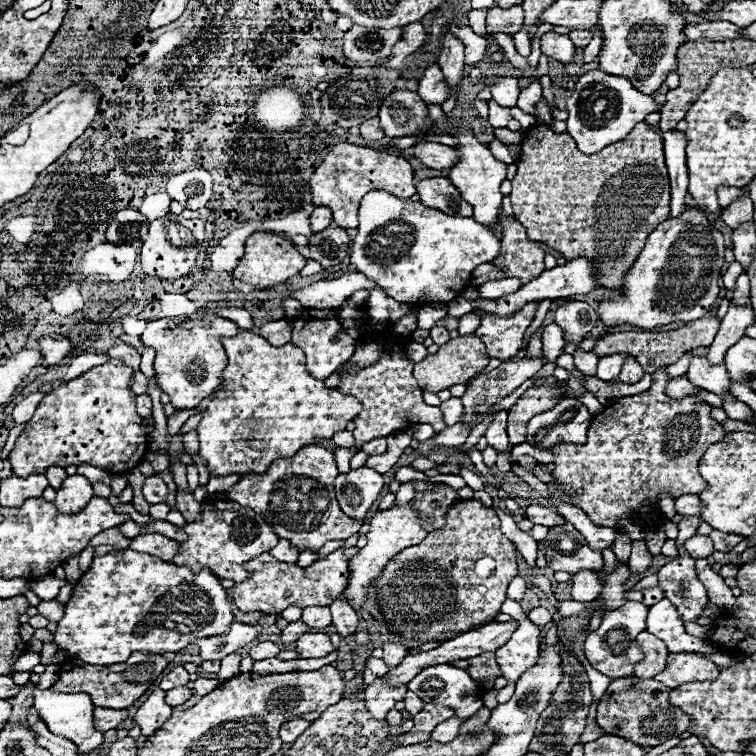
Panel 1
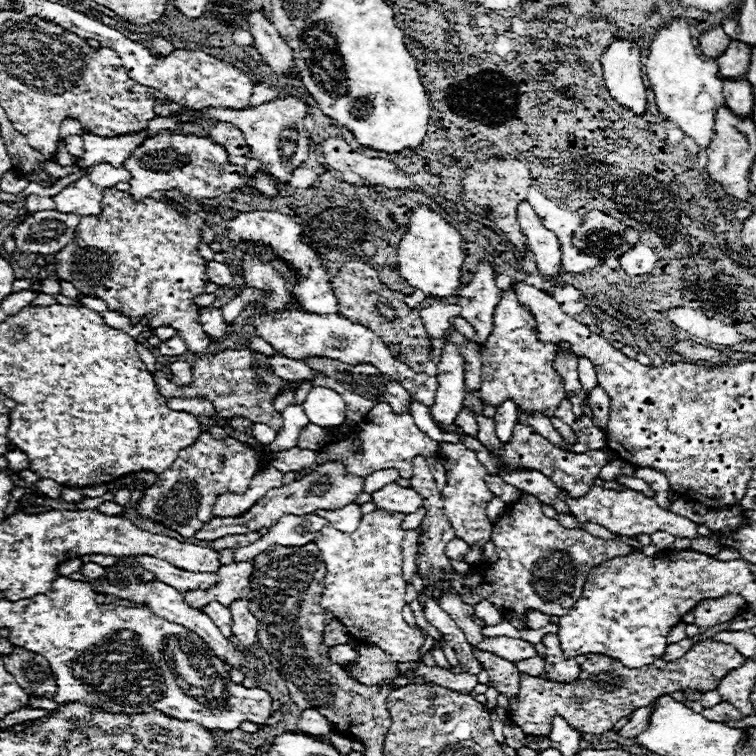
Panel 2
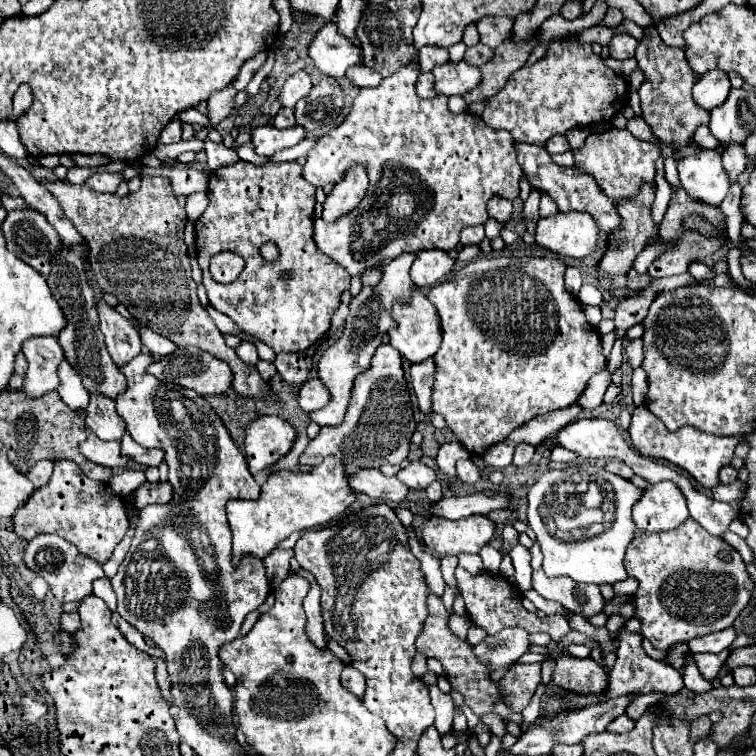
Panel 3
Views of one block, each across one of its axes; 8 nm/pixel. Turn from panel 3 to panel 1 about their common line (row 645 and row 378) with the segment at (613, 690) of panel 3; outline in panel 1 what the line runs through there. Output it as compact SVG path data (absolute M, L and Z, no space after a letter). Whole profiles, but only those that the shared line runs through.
M628 356L628 358L624 360L624 364L622 364L622 370L620 370L618 380L620 380L622 384L636 384L636 382L642 380L644 374L646 374L646 372L642 370L642 366L640 366L632 356Z

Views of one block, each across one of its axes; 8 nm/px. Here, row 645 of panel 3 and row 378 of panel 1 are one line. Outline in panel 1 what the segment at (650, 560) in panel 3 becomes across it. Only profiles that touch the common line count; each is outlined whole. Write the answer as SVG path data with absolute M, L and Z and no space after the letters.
M666 366L658 368L652 374L652 386L634 396L618 398L614 404L606 406L602 414L594 416L588 428L586 444L560 444L552 448L554 454L554 484L548 484L548 494L570 506L580 508L588 514L588 518L598 526L618 528L620 520L638 520L646 526L656 524L662 518L660 512L660 498L668 494L670 498L678 498L684 494L698 494L708 488L706 480L698 474L698 460L704 456L710 444L722 440L726 430L720 422L716 422L710 412L712 406L706 404L700 396L686 396L686 398L668 398L666 386L672 378L666 374Z

